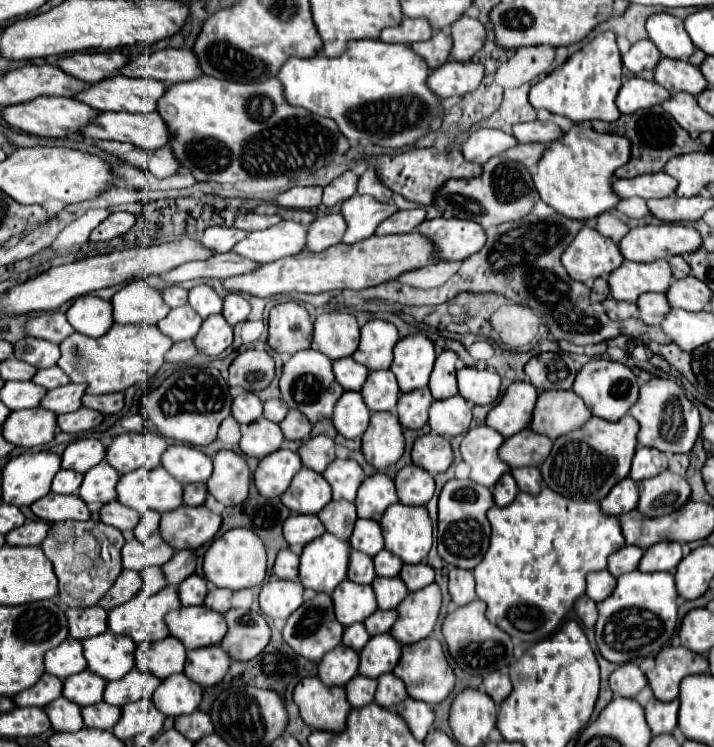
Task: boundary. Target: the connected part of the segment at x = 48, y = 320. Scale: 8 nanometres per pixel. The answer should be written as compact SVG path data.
M59 311L43 313L43 315L39 315L27 323L27 335L47 339L47 341L57 343L57 345L61 341L65 341L65 337L69 337L71 333L75 333L75 329L67 321L67 317Z

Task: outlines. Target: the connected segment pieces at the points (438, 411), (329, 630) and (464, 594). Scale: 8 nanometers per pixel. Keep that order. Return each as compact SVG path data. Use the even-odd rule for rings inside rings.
M453 395L443 401L433 401L429 409L429 425L443 437L465 433L471 423L471 405L461 397Z
M317 593L311 601L305 601L289 619L287 625L283 629L283 639L287 641L287 645L299 653L301 657L309 659L309 661L321 661L321 657L325 653L329 653L331 649L335 649L337 645L341 645L341 637L343 637L345 627L337 621L335 617L335 609L333 609L333 599L327 593Z
M453 569L449 573L449 595L457 607L463 607L477 599L475 579L469 569Z

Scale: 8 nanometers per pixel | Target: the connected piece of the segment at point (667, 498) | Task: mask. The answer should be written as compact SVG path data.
M669 469L655 477L643 479L637 485L639 485L637 511L643 513L645 517L661 517L673 513L681 505L685 505L691 495L687 479Z

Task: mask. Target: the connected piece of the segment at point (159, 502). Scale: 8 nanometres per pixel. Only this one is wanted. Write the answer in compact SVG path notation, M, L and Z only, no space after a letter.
M163 467L153 471L137 469L119 479L119 501L127 507L143 511L173 511L183 505L183 485Z

